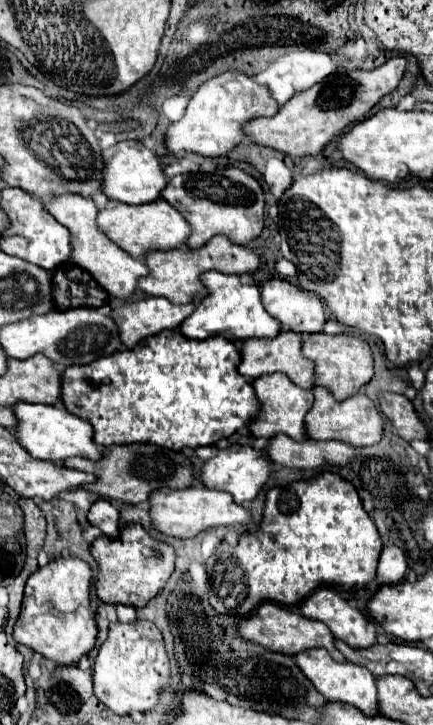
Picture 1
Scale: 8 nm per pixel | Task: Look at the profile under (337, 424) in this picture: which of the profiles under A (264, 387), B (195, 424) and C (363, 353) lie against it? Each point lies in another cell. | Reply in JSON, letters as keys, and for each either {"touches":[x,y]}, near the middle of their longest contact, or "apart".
{"A":{"touches":[306,413]},"B":"apart","C":{"touches":[332,394]}}

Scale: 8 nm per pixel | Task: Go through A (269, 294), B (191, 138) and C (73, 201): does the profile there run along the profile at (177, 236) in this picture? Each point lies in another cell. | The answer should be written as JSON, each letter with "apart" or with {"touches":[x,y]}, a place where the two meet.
{"A":"apart","B":"apart","C":{"touches":[113,241]}}

